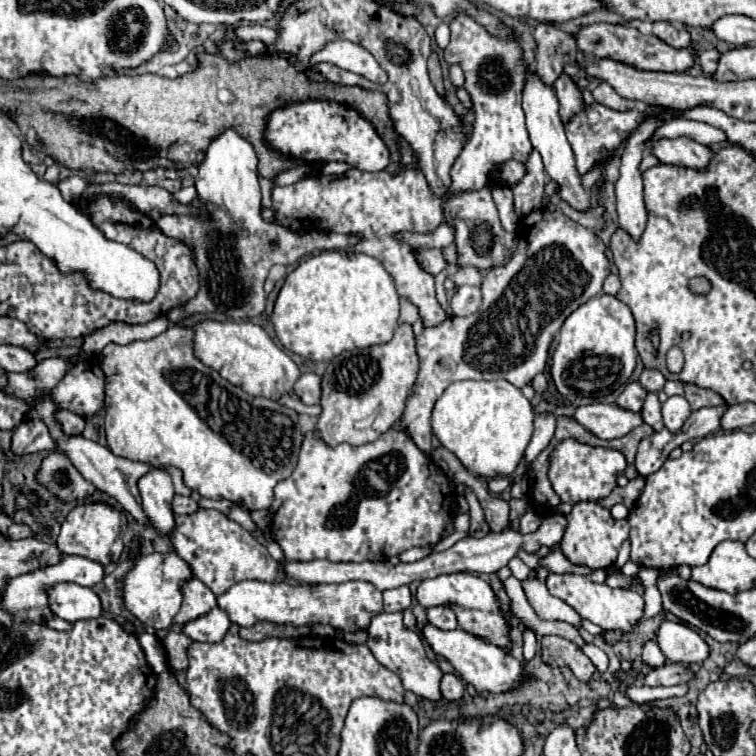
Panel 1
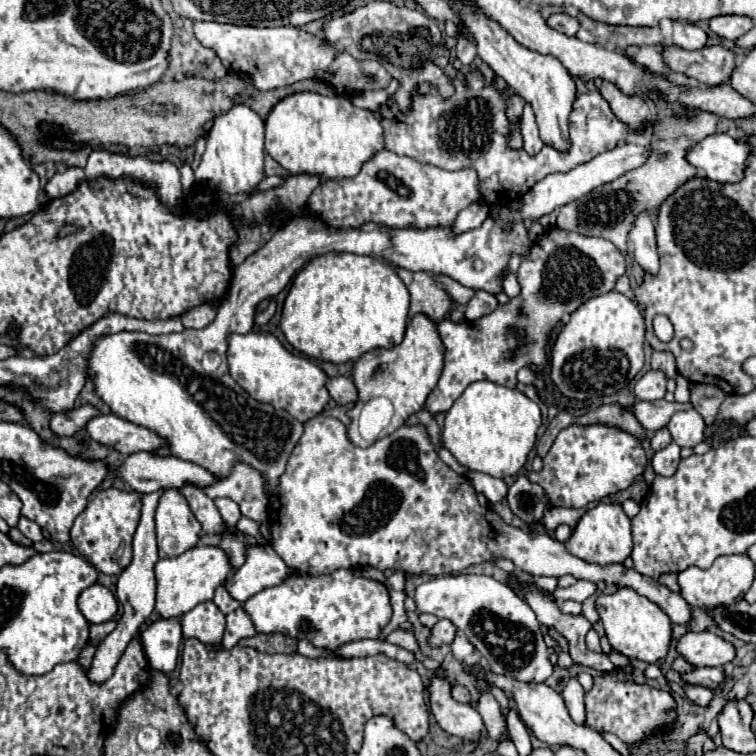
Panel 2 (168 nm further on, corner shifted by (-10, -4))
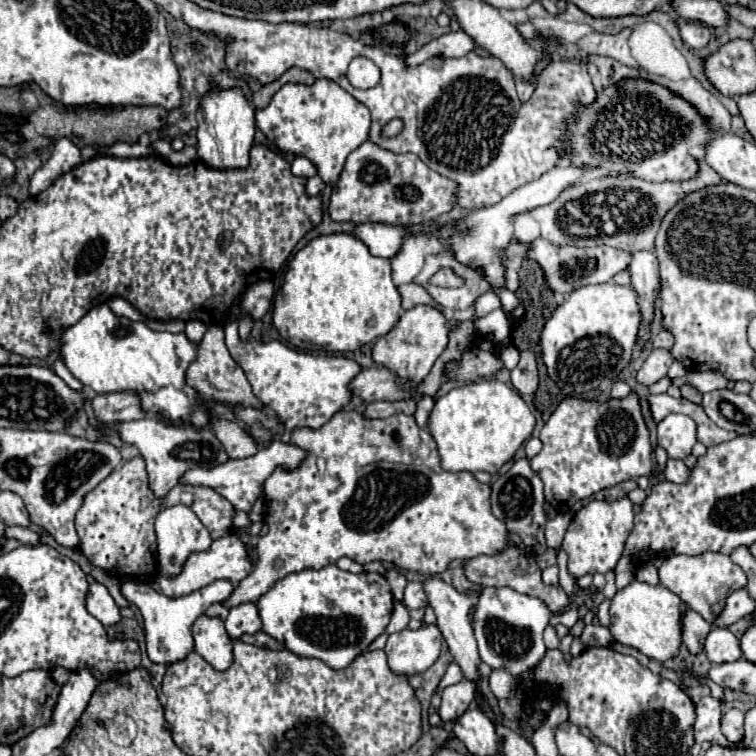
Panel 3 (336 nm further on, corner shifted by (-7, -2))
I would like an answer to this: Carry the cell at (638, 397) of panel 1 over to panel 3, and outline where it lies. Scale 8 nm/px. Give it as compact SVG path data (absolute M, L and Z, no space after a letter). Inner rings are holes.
M653 350L645 360L645 364L641 366L641 370L637 372L637 380L645 386L651 386L653 382L667 376L671 362L673 362L671 350Z

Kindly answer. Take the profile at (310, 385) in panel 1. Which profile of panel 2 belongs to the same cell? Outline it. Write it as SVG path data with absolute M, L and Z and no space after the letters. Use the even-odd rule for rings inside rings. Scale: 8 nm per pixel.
M336 376L336 378L328 378L328 394L332 396L332 400L340 406L352 404L356 402L356 388L352 384L352 378L348 376Z

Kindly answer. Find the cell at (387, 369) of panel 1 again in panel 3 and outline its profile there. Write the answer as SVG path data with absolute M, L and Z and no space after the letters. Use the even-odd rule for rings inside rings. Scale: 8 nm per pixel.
M413 306L399 316L399 322L393 326L389 334L381 336L375 342L373 360L377 364L387 366L391 372L399 374L401 380L413 378L415 382L421 382L433 368L435 360L447 348L447 342L449 342L447 318L433 306Z

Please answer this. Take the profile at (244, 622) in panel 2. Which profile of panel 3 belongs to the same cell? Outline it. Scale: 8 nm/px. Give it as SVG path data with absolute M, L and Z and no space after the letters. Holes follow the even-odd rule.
M245 602L241 606L235 606L229 610L229 616L225 620L225 628L231 638L241 638L243 634L255 634L261 630L261 616L255 602Z

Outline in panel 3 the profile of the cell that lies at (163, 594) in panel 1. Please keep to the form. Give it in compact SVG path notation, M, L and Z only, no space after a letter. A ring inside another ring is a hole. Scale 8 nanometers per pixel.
M229 534L229 536L223 536L223 538L215 540L207 552L195 552L195 554L191 554L177 578L155 576L149 584L157 592L175 598L175 596L185 596L185 594L191 594L195 590L201 590L203 586L209 586L211 582L223 580L223 578L229 580L229 582L233 582L233 584L239 584L243 578L247 578L251 574L253 568L255 568L255 558L249 552L249 548L241 542L241 538L237 534Z

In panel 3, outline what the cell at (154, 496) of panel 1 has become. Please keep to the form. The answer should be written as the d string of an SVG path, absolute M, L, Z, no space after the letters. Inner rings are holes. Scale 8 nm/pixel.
M183 504L165 508L157 520L155 520L155 532L157 532L157 566L159 566L159 574L173 578L183 570L183 564L187 562L189 554L193 552L203 552L209 550L211 546L211 536L209 530L201 524L201 520L195 516L195 512Z

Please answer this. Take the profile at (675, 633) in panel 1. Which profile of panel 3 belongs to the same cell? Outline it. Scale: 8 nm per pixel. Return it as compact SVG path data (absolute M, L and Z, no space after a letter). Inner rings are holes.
M711 628L705 640L705 652L713 664L735 662L743 656L739 648L739 640L727 628Z

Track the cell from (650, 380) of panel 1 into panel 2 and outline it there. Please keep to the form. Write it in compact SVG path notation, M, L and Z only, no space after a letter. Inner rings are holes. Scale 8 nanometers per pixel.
M654 352L652 354L652 368L662 370L668 378L676 378L676 364L674 364L674 356L670 352Z

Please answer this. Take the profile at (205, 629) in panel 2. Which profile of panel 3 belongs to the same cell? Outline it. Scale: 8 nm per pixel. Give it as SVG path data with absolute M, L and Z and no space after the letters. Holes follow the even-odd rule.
M199 616L193 624L195 652L201 654L215 670L227 670L233 664L233 640L221 618Z

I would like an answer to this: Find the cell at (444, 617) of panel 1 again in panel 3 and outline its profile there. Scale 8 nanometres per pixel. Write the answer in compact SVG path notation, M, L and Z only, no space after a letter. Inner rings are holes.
M435 624L391 634L385 646L389 668L401 676L421 674L439 658L441 642L443 636Z

